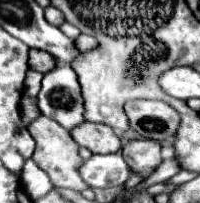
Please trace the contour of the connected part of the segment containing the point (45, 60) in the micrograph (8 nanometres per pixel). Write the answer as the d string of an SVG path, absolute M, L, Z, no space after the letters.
M31 49L31 51L29 51L29 67L31 67L33 71L47 73L47 71L51 71L55 65L57 65L57 61L55 61L53 55L49 55L49 53L45 53L45 51L39 51L39 49Z

